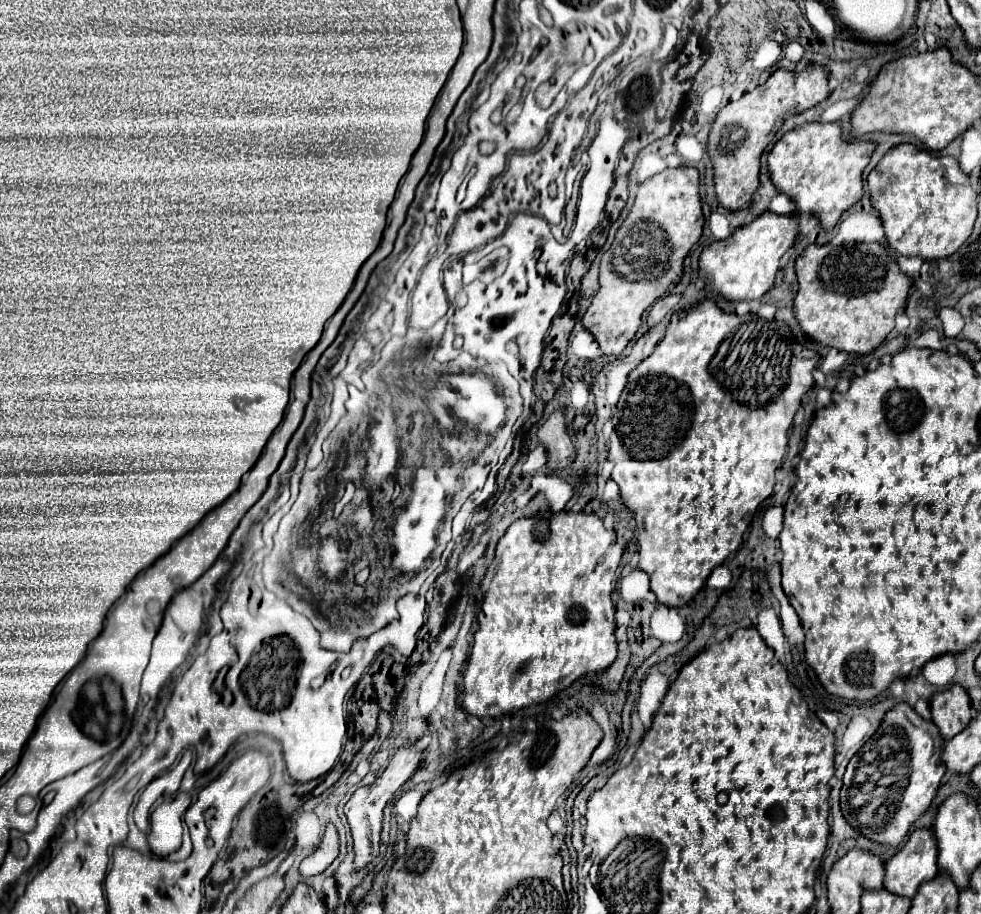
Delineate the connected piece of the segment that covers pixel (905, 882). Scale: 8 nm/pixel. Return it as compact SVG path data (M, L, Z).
M915 830L905 846L885 864L883 888L891 894L913 898L917 888L937 874L937 842L931 830Z

